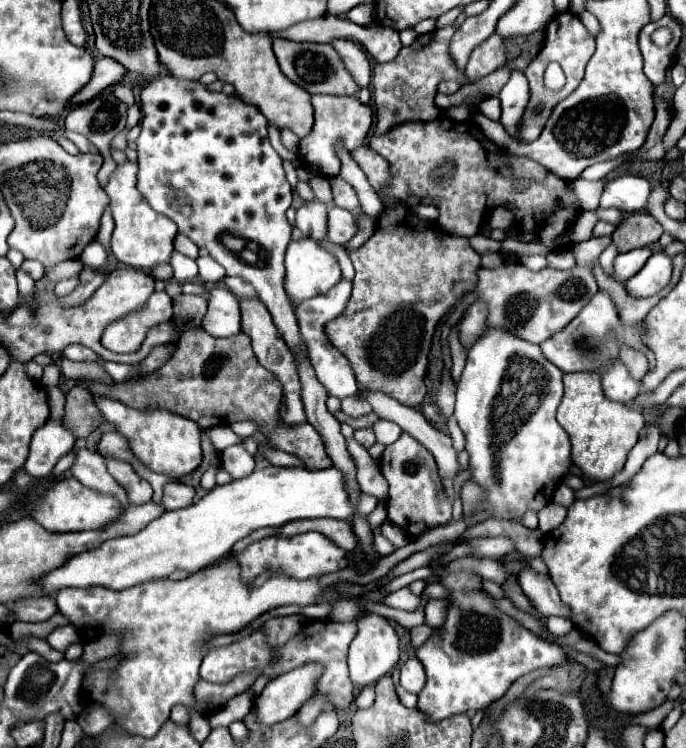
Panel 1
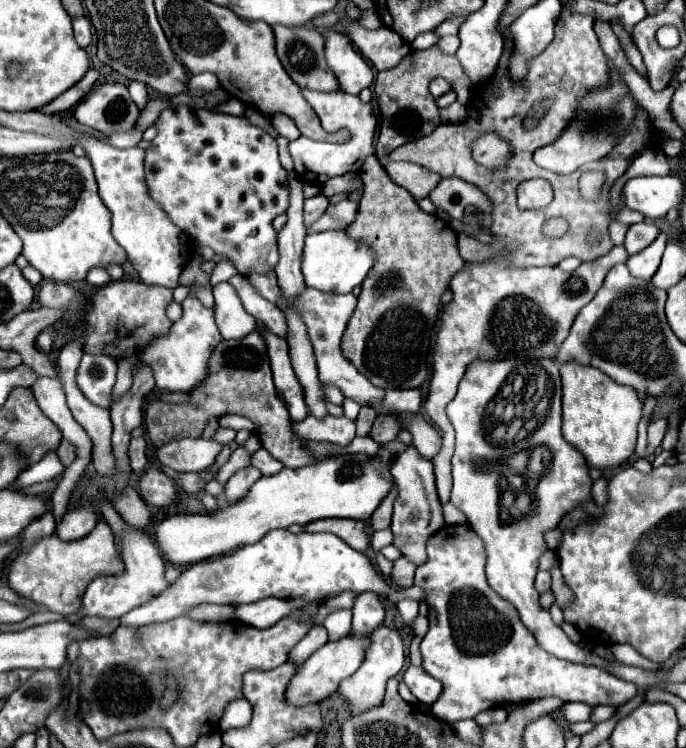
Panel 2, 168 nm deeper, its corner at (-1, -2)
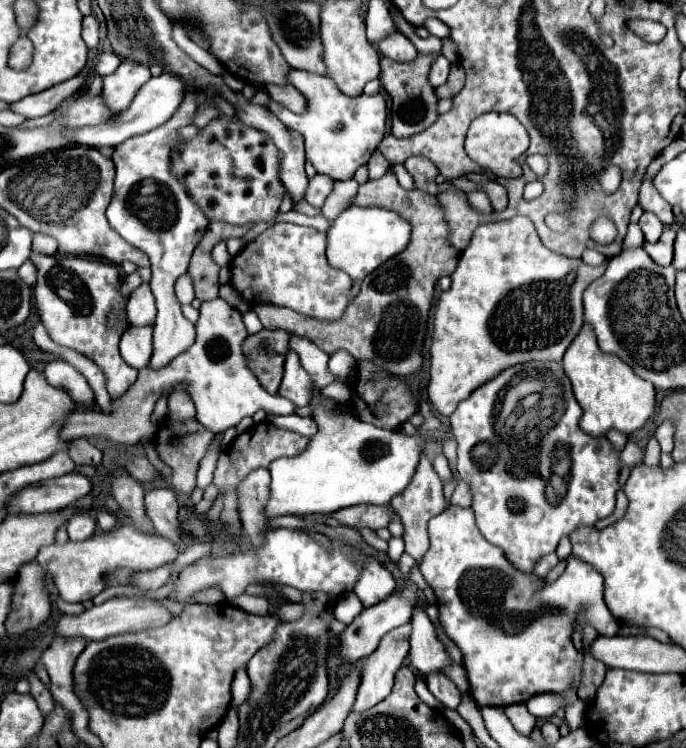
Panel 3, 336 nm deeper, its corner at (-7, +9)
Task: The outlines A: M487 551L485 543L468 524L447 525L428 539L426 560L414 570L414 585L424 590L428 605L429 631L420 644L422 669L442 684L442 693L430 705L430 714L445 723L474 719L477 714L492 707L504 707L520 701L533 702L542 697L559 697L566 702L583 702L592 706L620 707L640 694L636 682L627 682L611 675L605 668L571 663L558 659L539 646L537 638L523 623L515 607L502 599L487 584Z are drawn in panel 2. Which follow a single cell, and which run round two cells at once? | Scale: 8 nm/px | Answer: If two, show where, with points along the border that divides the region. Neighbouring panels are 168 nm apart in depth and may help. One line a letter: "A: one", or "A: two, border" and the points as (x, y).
A: one

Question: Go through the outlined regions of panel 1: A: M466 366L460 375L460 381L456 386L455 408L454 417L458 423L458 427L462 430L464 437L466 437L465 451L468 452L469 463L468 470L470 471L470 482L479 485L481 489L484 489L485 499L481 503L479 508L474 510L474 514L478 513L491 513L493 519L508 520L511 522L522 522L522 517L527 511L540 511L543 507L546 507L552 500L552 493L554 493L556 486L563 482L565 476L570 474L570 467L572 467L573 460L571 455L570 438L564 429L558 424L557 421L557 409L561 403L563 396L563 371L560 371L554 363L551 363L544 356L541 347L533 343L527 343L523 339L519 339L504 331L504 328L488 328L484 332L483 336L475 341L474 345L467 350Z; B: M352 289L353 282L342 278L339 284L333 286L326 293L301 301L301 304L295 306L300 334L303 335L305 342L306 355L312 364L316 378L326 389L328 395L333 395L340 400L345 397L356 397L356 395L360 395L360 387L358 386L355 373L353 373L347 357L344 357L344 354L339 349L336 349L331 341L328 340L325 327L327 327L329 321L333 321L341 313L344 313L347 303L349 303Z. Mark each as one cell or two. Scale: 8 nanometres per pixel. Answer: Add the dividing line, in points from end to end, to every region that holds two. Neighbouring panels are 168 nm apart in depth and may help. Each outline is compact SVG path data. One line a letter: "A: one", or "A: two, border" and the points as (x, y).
A: one
B: one

